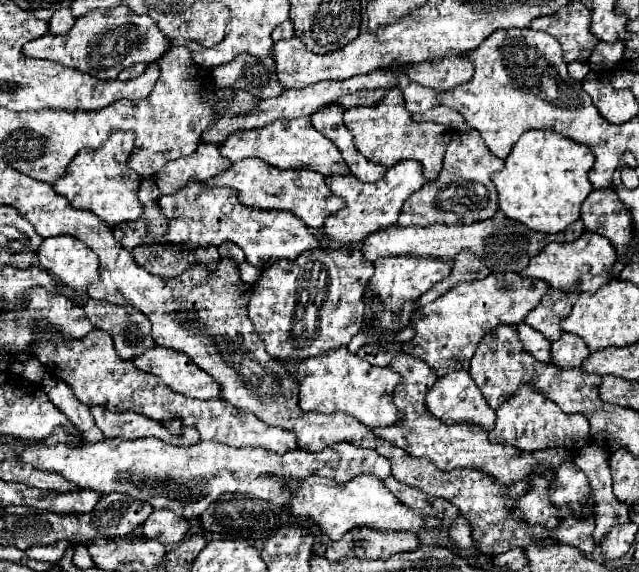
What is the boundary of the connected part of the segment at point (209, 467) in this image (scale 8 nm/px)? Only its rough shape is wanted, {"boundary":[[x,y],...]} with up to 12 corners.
{"boundary":[[161,439],[25,447],[21,463],[193,521],[223,493],[391,475],[375,449]]}

